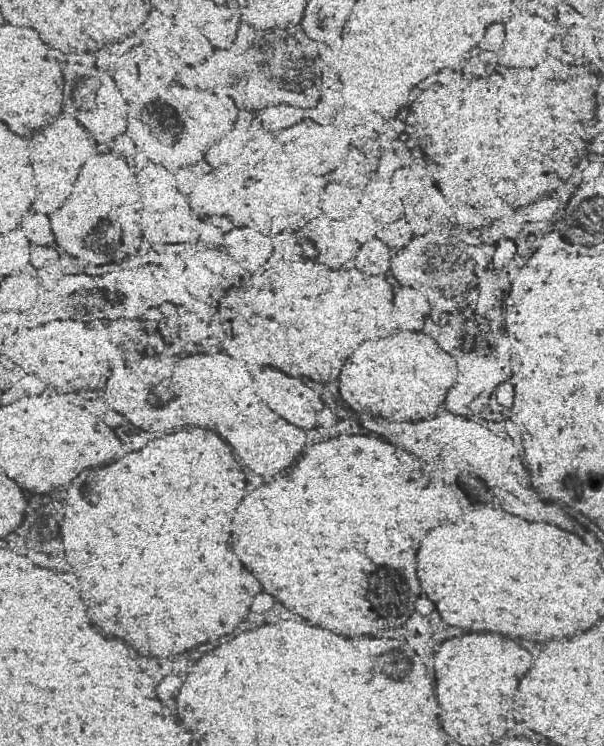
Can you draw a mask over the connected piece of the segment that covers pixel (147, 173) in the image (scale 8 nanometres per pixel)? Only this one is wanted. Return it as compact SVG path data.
M149 164L137 174L137 186L141 192L141 228L143 238L153 244L183 244L191 240L199 228L199 216L187 204L187 196L175 188L173 174L169 174L161 164Z

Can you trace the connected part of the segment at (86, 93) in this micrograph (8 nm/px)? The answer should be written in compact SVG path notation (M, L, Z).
M67 62L63 66L65 76L65 90L63 90L63 106L73 108L77 112L77 120L95 136L101 140L113 140L125 132L127 124L127 102L121 98L121 92L117 90L113 78L95 68L85 66L81 62Z

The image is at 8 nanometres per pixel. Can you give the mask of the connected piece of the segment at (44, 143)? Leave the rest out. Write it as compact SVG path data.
M59 120L53 126L49 126L45 132L37 134L29 142L29 160L33 166L33 176L37 180L35 188L35 200L31 204L31 210L37 214L51 216L57 208L61 208L73 186L77 184L79 172L91 154L91 138L89 132L75 120Z

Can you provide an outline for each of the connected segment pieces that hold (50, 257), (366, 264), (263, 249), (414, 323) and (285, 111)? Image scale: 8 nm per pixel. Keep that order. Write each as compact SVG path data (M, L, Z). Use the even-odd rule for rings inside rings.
M49 244L49 246L37 246L33 250L33 256L31 256L31 262L35 264L35 268L45 268L49 264L55 264L59 258L59 250L55 244Z
M371 238L359 252L355 260L355 268L365 276L377 276L391 268L391 250L379 240Z
M235 226L233 230L227 232L223 242L223 250L243 270L249 270L249 272L261 268L269 260L273 248L275 246L267 234L249 230L249 226Z
M399 288L393 298L393 322L403 330L421 330L425 316L431 312L429 304L411 288Z
M275 106L275 108L263 108L261 110L261 124L263 132L273 134L283 128L289 128L301 120L301 112L287 108L287 106Z

